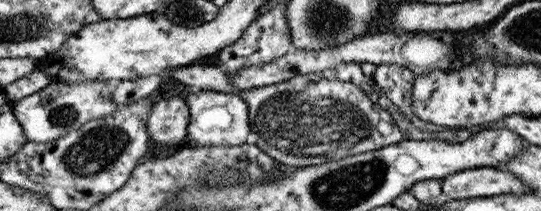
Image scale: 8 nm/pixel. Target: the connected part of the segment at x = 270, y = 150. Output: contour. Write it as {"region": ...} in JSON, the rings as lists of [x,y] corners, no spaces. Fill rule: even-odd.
{"region":[[[191,64],[185,67],[173,67],[170,76],[197,90],[205,89],[239,95],[247,103],[251,132],[255,132],[258,138],[256,145],[271,159],[289,167],[322,165],[378,150],[404,140],[401,131],[393,122],[393,116],[367,97],[367,93],[361,87],[339,79],[327,80],[320,73],[297,75],[291,80],[285,80],[279,84],[269,84],[269,86],[249,88],[249,90],[235,90],[229,84],[228,74],[219,64]]]}

